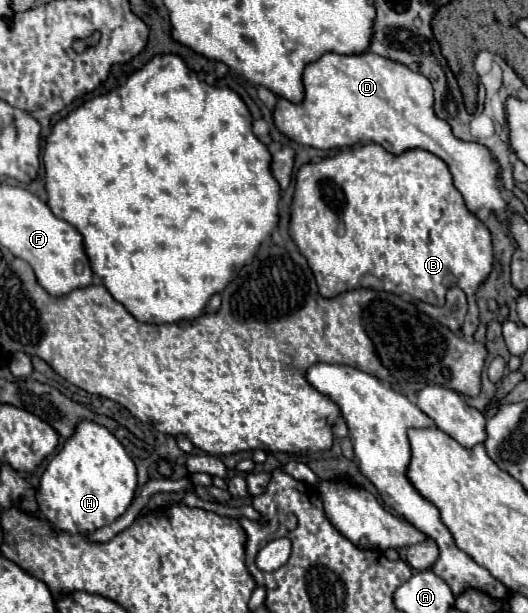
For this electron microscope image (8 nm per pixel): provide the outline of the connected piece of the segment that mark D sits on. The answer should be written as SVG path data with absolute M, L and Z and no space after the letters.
M329 51L305 67L303 87L305 97L301 103L279 97L273 109L277 129L289 139L315 149L335 149L369 143L373 137L381 141L379 137L383 137L383 147L395 155L415 147L431 151L447 163L455 187L473 213L485 207L497 217L507 215L505 201L497 189L497 163L491 159L489 149L457 139L449 123L435 117L433 89L421 73L371 51L357 55Z

